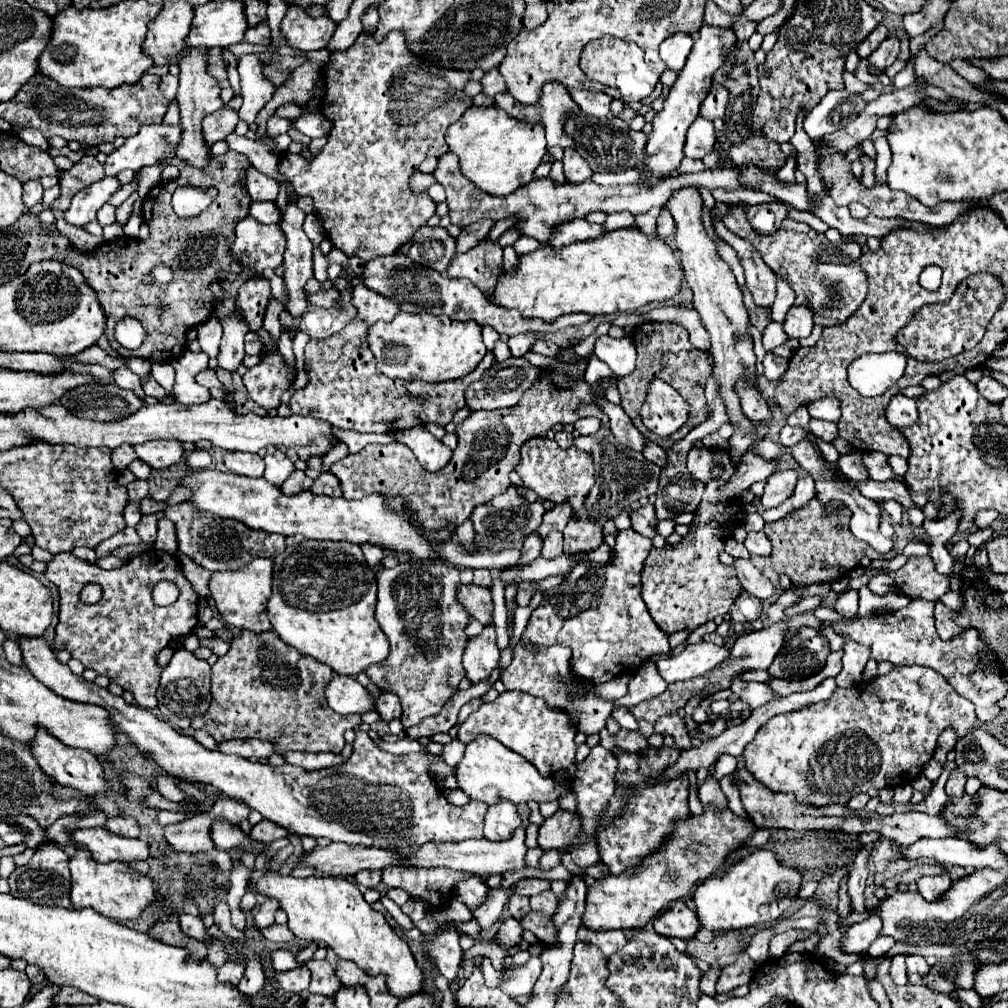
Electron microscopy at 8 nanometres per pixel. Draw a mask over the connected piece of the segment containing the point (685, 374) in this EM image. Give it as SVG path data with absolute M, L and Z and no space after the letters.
M653 321L653 323L643 323L643 325L637 325L633 329L633 343L637 347L637 367L631 375L627 377L621 377L619 383L617 383L617 389L621 393L621 405L625 409L625 413L633 419L633 425L645 435L649 437L651 433L647 431L647 427L641 423L640 409L645 401L647 395L647 389L649 389L649 383L659 377L659 379L665 379L671 387L675 387L691 405L691 417L689 421L669 439L659 439L659 437L651 437L651 441L657 441L659 445L663 445L665 449L669 449L675 441L679 441L681 437L687 435L687 431L691 427L695 427L697 423L705 421L707 415L709 415L709 407L705 403L705 395L703 395L703 387L707 383L707 377L711 375L711 365L709 365L709 357L707 353L703 351L697 351L691 343L689 343L689 333L677 325L677 323L659 323L659 321Z

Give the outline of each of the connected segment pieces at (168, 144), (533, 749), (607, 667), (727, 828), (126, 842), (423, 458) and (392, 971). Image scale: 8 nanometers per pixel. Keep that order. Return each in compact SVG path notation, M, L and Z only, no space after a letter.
M153 123L143 125L135 137L125 139L105 161L105 175L117 175L123 169L137 171L139 167L157 165L175 155L181 141L181 125Z
M505 691L493 703L483 703L457 731L457 739L463 743L469 743L479 735L489 735L523 755L537 767L541 775L567 769L575 759L575 729L569 717L549 709L541 697L533 697L523 691Z
M635 531L619 533L617 543L615 543L615 557L607 565L577 565L575 569L571 569L569 577L565 577L561 585L547 591L547 595L543 597L543 603L531 613L529 625L523 633L523 641L533 641L539 645L555 645L555 643L569 645L573 649L571 669L575 677L593 679L595 683L611 681L613 677L621 673L641 667L653 655L667 653L671 649L669 635L657 627L657 623L649 615L647 605L641 599L639 573L651 549L653 549L651 539Z
M703 809L703 815L693 815L691 821L685 821L675 829L673 839L667 841L667 847L659 849L659 853L653 853L651 857L645 857L641 865L635 865L635 869L627 869L621 875L607 875L605 879L597 879L589 889L587 889L587 901L585 901L585 913L583 913L583 927L591 931L613 931L613 929L641 929L645 927L651 919L655 919L661 909L671 905L673 901L685 897L697 881L703 881L711 877L717 867L723 863L725 855L731 849L737 849L741 841L751 837L755 833L755 825L749 819L737 817L733 811L717 811L717 809Z
M103 827L77 829L73 831L71 839L75 843L85 845L91 851L91 855L101 863L109 863L109 861L133 863L133 861L149 859L149 845L145 841L119 837L119 835L107 833L107 829Z
M413 427L407 431L399 431L395 433L395 439L407 445L415 453L423 469L433 471L433 473L443 469L453 457L453 451L445 447L439 439L435 439L425 427Z
M265 873L257 883L249 883L255 893L277 899L281 909L289 915L289 929L295 937L305 941L323 941L329 949L337 953L339 959L357 963L367 975L385 975L387 989L397 999L409 999L423 991L425 973L415 963L409 945L399 937L399 933L385 921L383 913L375 911L361 895L355 883L343 877L293 877Z

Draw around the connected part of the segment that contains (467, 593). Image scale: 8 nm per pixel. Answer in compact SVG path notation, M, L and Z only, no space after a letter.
M461 585L459 603L469 611L473 619L481 621L483 625L491 623L491 615L493 615L491 589L483 589L479 585Z

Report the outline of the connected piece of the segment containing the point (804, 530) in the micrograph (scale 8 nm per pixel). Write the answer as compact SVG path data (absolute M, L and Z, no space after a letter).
M811 499L809 503L811 505L805 505L805 509L797 509L779 521L765 523L763 531L773 545L771 565L779 575L787 575L793 585L833 583L839 577L847 577L863 557L883 559L883 555L877 553L873 547L865 545L865 541L855 539L849 529L851 511L847 507L827 515L817 499Z

